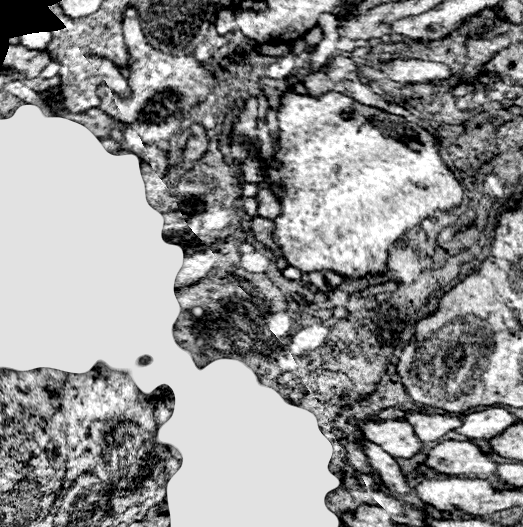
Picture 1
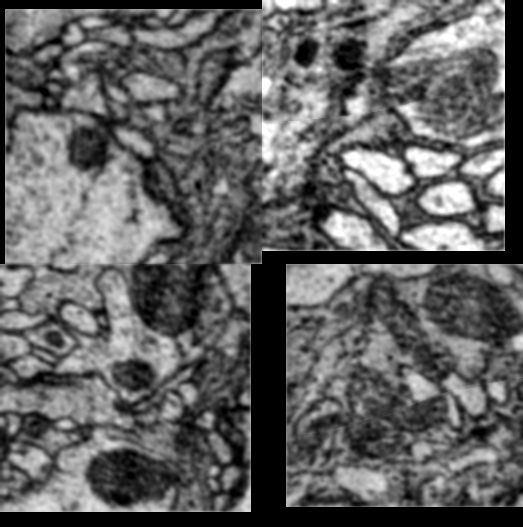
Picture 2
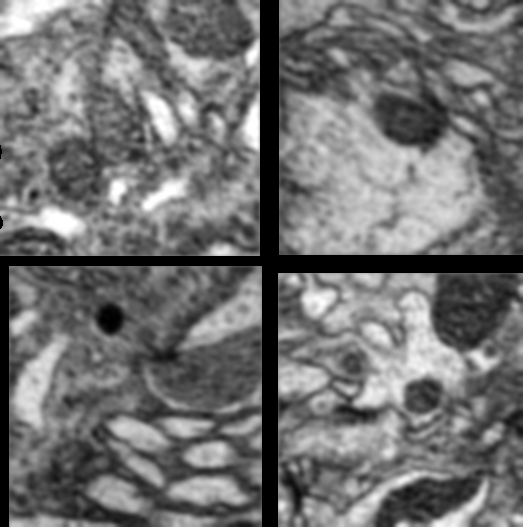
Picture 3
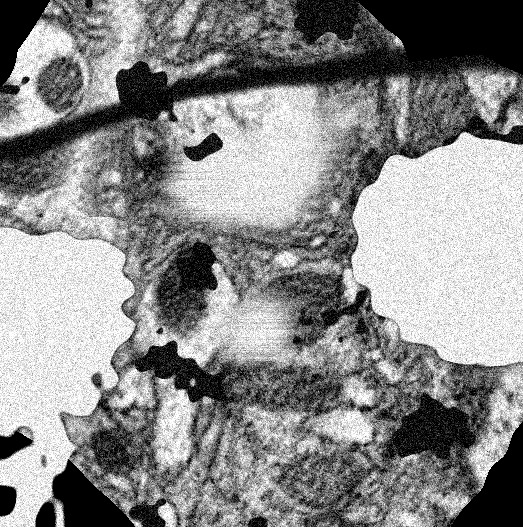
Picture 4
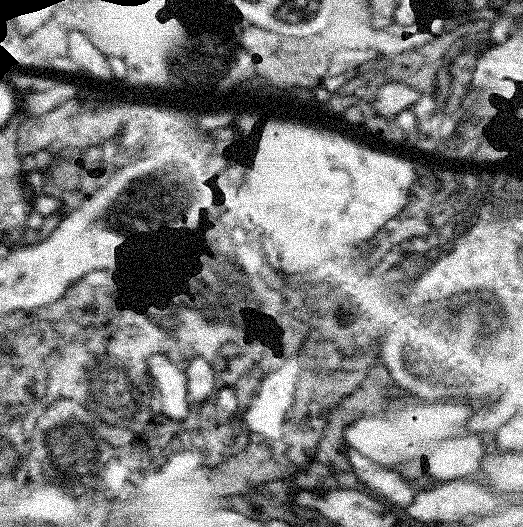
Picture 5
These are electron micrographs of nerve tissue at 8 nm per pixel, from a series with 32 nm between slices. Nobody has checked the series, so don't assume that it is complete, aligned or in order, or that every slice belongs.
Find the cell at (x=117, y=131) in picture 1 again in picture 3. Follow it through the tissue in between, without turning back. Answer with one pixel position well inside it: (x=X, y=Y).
(x=347, y=361)

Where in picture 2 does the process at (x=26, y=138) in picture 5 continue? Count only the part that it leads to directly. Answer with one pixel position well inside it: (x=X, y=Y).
(x=88, y=400)

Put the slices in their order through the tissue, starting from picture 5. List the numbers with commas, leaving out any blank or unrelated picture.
5, 3, 2, 4, 1

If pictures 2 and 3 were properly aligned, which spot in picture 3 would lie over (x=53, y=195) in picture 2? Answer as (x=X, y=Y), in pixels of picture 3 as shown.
(x=372, y=165)

